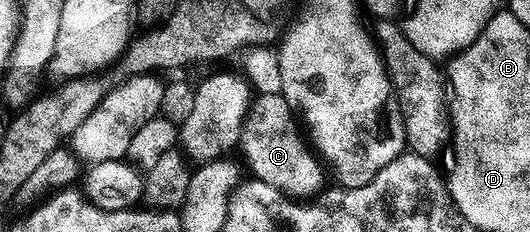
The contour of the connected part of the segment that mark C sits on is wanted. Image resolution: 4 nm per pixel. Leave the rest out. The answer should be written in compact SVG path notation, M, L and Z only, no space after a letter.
M280 91L265 92L250 103L249 112L241 126L239 148L245 151L245 160L253 171L250 173L256 179L280 188L290 197L316 197L313 195L325 184L325 176L321 173L322 161L315 155L310 141L299 127L298 117Z

